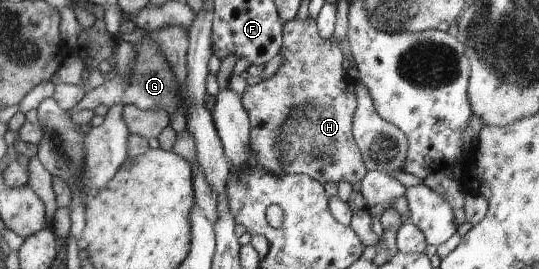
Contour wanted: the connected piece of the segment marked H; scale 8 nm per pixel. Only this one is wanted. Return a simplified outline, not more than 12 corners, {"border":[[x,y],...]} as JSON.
{"border":[[315,20],[240,95],[269,173],[361,181],[356,83]]}

